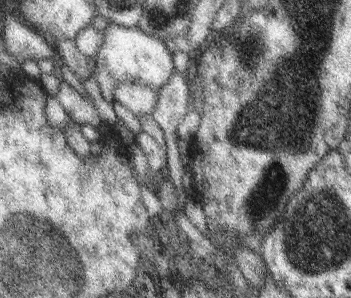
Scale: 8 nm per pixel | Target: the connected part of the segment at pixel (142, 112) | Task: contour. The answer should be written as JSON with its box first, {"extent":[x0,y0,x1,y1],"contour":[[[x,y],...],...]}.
{"extent":[111,81,156,119],"contour":[[[132,81],[117,83],[111,88],[112,101],[116,101],[138,119],[150,119],[150,113],[156,106],[156,90]]]}

